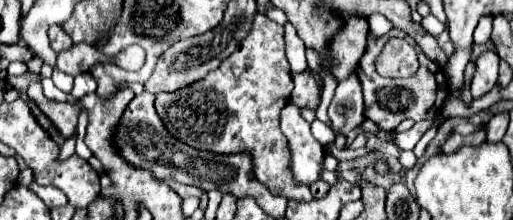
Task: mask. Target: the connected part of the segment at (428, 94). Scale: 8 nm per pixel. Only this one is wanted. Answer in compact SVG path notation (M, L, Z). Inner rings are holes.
M392 28L380 40L372 40L368 36L366 52L364 52L364 56L360 58L360 64L358 64L358 76L360 76L362 90L364 90L364 116L374 120L382 130L396 130L396 126L406 118L412 118L412 120L420 122L420 120L438 116L440 108L442 108L442 102L448 96L448 84L446 84L446 76L444 76L442 68L438 64L434 64L430 58L426 58L422 48L408 34L404 34L404 32L396 30L396 28ZM390 38L402 38L410 46L416 48L420 68L418 68L418 72L414 76L410 76L410 78L384 78L384 76L380 76L376 72L376 58L380 56L382 48L386 46L386 42Z

